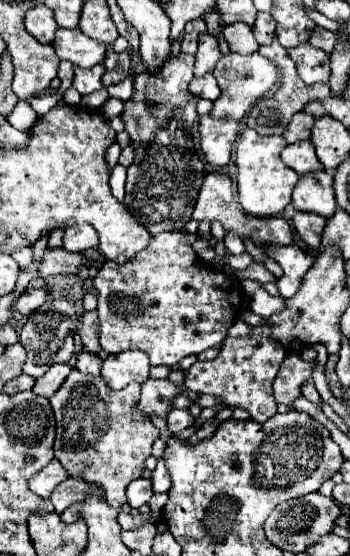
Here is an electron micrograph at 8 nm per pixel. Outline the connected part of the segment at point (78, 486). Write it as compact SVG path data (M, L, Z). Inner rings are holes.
M69 476L67 480L63 480L63 484L59 484L59 488L55 488L55 492L51 494L55 512L61 514L71 504L77 504L79 500L83 500L83 496L87 496L87 488L91 488L91 484L75 476Z

